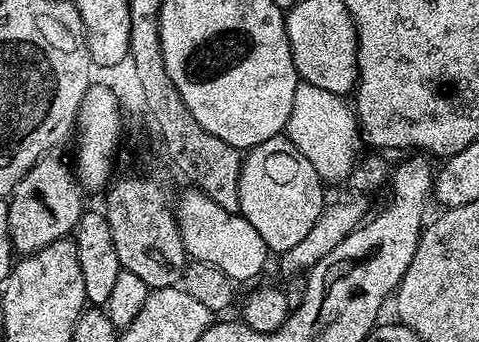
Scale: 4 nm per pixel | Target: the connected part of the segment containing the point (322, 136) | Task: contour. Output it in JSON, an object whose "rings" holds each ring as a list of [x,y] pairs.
{"rings":[[[298,83],[295,99],[291,102],[291,118],[287,122],[284,135],[315,166],[322,181],[348,181],[355,161],[358,159],[357,147],[363,144],[363,136],[354,109],[350,101],[343,96],[336,96],[327,90],[319,90],[319,86]]]}

